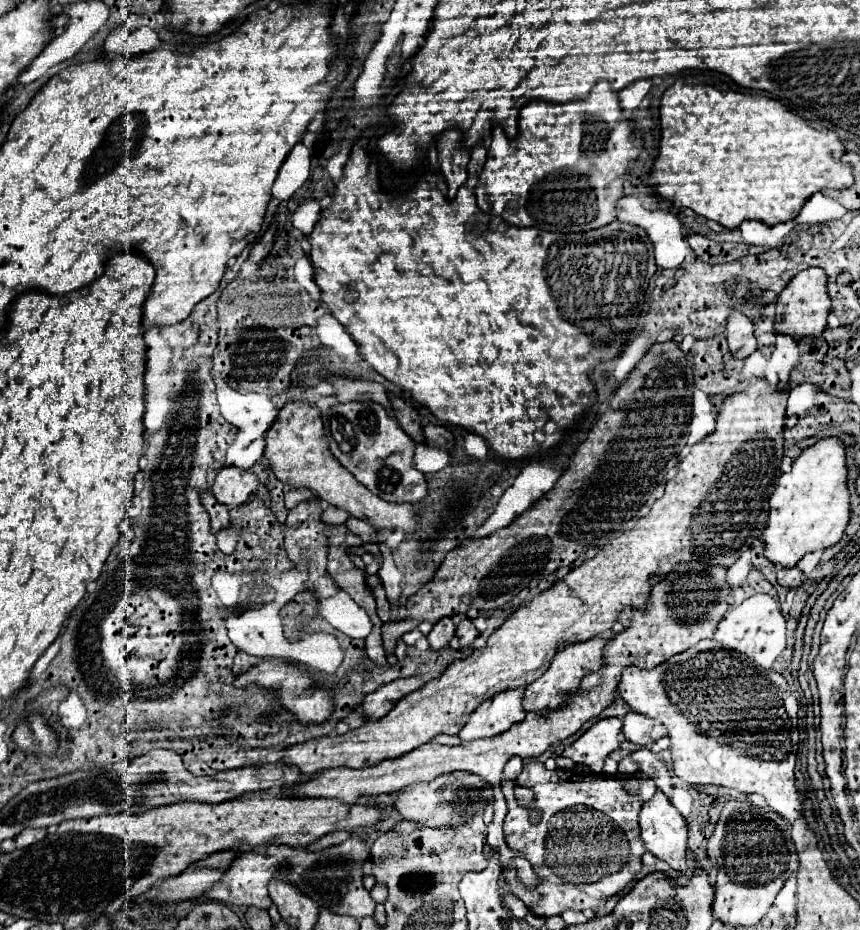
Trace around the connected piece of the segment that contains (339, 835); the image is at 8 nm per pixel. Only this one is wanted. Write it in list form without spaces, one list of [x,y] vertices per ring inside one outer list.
[[[335,830],[335,832],[325,834],[325,836],[323,836],[323,838],[319,838],[317,842],[309,844],[309,846],[307,846],[307,850],[309,850],[309,852],[317,852],[317,850],[323,850],[323,848],[329,848],[329,846],[341,844],[341,842],[343,842],[343,840],[347,840],[347,838],[351,838],[351,832],[347,832],[347,830]]]

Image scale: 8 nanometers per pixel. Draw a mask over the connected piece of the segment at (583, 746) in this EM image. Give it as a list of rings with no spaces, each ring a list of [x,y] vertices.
[[[603,718],[567,746],[563,756],[571,758],[575,764],[587,766],[593,774],[601,774],[605,758],[617,750],[623,740],[623,722],[619,718]]]

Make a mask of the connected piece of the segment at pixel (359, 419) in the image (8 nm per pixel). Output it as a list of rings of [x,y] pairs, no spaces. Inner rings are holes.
[[[345,402],[331,406],[321,418],[333,456],[375,496],[393,504],[425,498],[425,476],[413,468],[415,442],[401,430],[387,408],[375,402]]]

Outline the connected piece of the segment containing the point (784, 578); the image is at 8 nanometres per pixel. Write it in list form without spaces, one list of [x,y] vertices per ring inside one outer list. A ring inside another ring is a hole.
[[[777,568],[777,582],[785,588],[797,588],[803,584],[803,572],[799,568]]]

